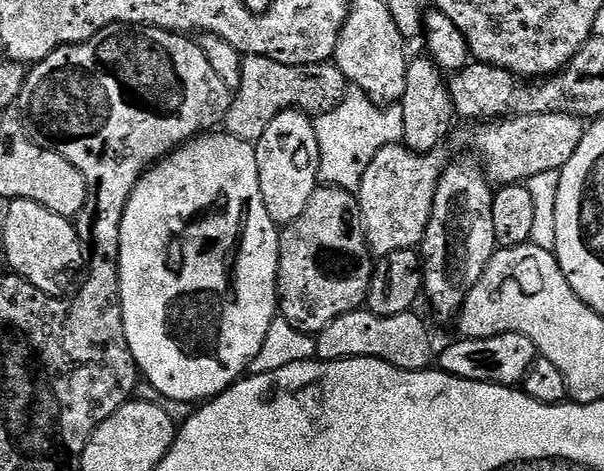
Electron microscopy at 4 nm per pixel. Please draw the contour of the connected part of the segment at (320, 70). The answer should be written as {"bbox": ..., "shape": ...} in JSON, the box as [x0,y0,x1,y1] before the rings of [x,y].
{"bbox":[225,55,347,144],"shape":[[[245,55],[242,59],[242,71],[240,72],[240,88],[233,91],[230,107],[226,113],[225,133],[236,136],[245,142],[256,144],[260,140],[260,136],[264,136],[264,128],[268,128],[268,124],[272,124],[272,120],[276,120],[276,116],[280,116],[280,112],[297,108],[303,114],[311,116],[327,114],[332,112],[332,108],[336,108],[341,102],[346,101],[347,89],[346,78],[333,61],[312,64],[311,66],[289,66],[264,56]]]}

